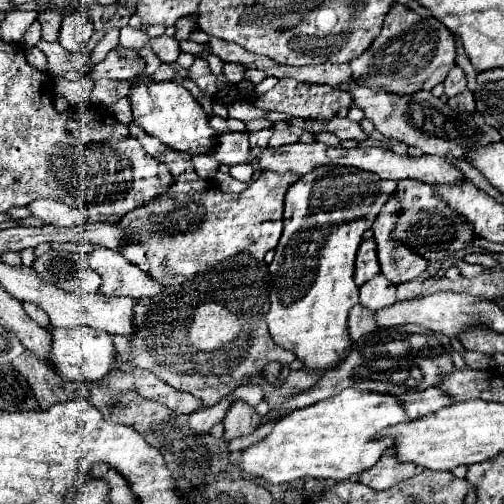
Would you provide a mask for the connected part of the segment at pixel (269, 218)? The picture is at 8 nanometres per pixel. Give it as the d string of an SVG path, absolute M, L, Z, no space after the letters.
M189 155L153 157L169 167L173 185L165 195L125 213L117 221L117 227L123 229L127 241L119 253L165 287L157 299L139 299L137 307L133 307L137 335L131 339L129 365L151 371L167 385L173 385L177 391L187 391L211 407L241 385L263 385L261 373L269 361L289 365L295 359L291 351L275 345L265 323L269 311L269 269L263 257L279 243L283 231L283 195L287 187L297 181L297 175L263 171L243 193L235 195L223 193L217 187L205 189L205 181L195 175Z

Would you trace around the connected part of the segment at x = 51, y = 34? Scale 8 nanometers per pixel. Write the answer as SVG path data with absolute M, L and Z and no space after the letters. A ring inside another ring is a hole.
M41 11L39 13L39 23L43 27L43 41L57 41L59 39L59 29L61 29L61 15L59 11Z

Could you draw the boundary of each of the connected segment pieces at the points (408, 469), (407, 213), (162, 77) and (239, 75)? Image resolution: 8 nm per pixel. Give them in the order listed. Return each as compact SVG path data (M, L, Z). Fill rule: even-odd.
M389 447L371 469L365 469L363 473L359 473L359 483L373 487L377 491L383 491L421 471L423 467L415 467L413 463L399 463L395 459L395 449Z
M399 181L397 191L401 201L401 217L393 237L403 241L415 253L423 255L427 261L441 261L449 255L455 255L473 239L473 227L467 225L463 217L455 215L445 203L441 203L441 199L425 183Z
M167 63L167 65L161 65L151 77L155 79L155 81L167 81L167 79L173 79L175 75L177 75L177 69L175 69L177 65L175 63Z
M227 63L227 65L223 67L223 75L227 77L229 83L239 83L239 81L243 81L243 77L245 77L245 67L243 67L243 65Z

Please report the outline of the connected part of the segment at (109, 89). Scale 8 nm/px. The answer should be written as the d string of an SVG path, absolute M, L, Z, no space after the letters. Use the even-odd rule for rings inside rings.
M101 79L101 81L95 81L91 101L95 105L109 107L109 105L117 103L119 99L126 97L129 87L131 87L131 82L119 81L119 79Z

